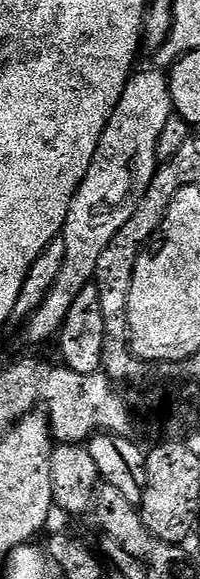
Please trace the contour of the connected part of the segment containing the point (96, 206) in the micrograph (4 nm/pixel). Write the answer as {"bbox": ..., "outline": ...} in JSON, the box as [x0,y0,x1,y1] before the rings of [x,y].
{"bbox":[26,66,173,344],"outline":[[[154,66],[148,68],[148,72],[136,71],[128,80],[125,90],[121,94],[121,102],[117,102],[117,106],[101,134],[101,142],[93,154],[93,162],[73,198],[61,233],[61,239],[65,242],[65,266],[61,266],[61,275],[57,277],[57,282],[53,282],[53,290],[47,292],[45,302],[41,302],[41,306],[26,322],[27,340],[31,344],[43,344],[46,340],[54,341],[58,337],[65,318],[69,318],[69,309],[73,307],[77,294],[81,294],[81,290],[85,290],[85,286],[92,284],[95,279],[97,258],[101,258],[105,246],[109,246],[109,242],[113,242],[117,230],[121,230],[121,226],[125,226],[125,222],[129,222],[129,218],[133,218],[133,210],[137,210],[139,199],[147,193],[153,182],[159,160],[157,138],[161,138],[161,130],[164,128],[165,122],[169,122],[173,109],[168,73]]]}

